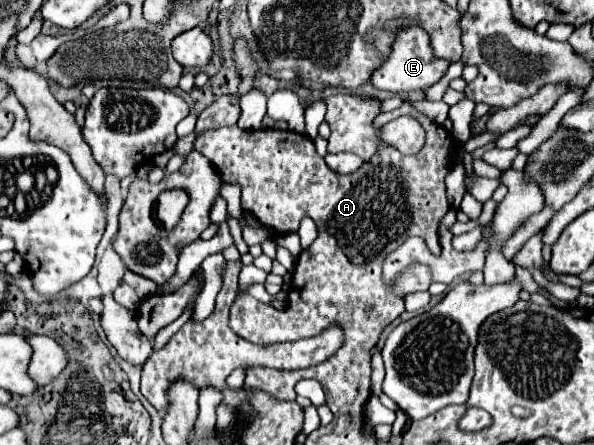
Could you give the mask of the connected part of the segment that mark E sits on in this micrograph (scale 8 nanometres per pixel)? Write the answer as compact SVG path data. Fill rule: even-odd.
M403 28L397 34L391 58L387 58L387 62L379 70L375 70L371 84L379 90L389 90L389 92L425 90L443 78L449 64L451 64L449 60L435 58L431 42L429 42L429 34L423 28Z

